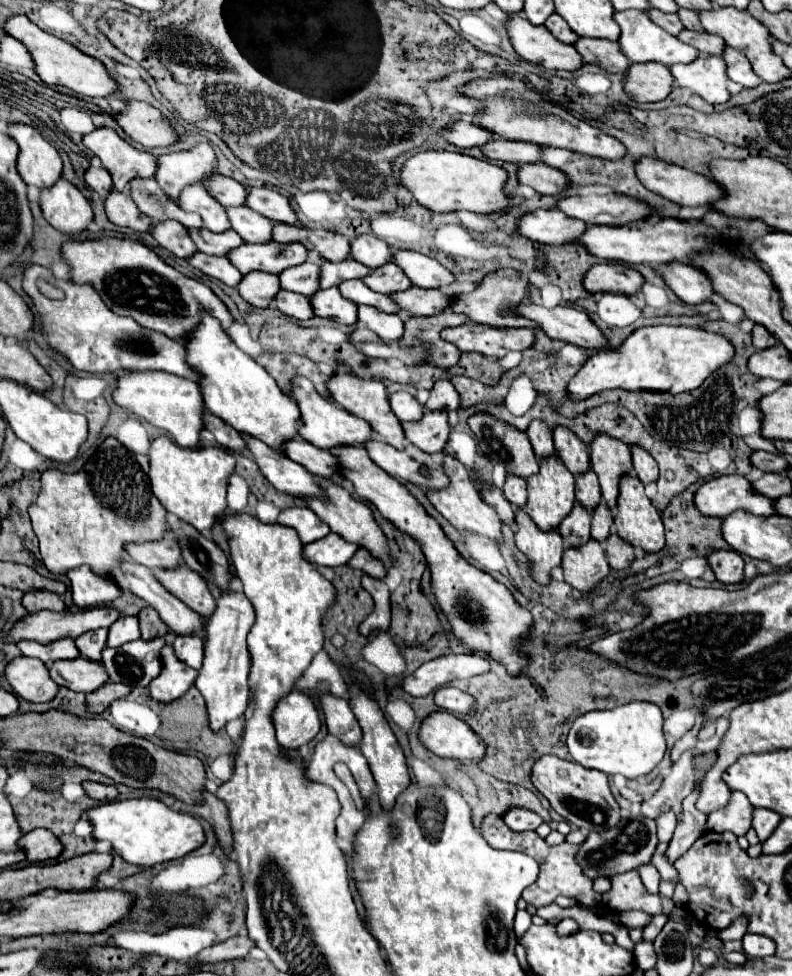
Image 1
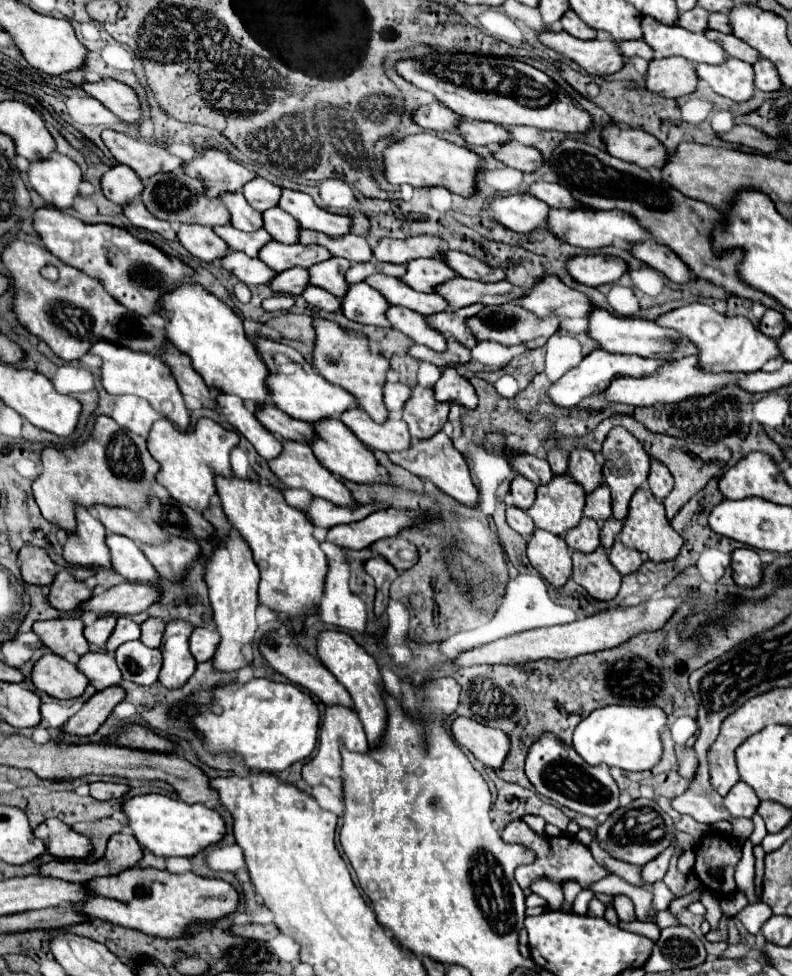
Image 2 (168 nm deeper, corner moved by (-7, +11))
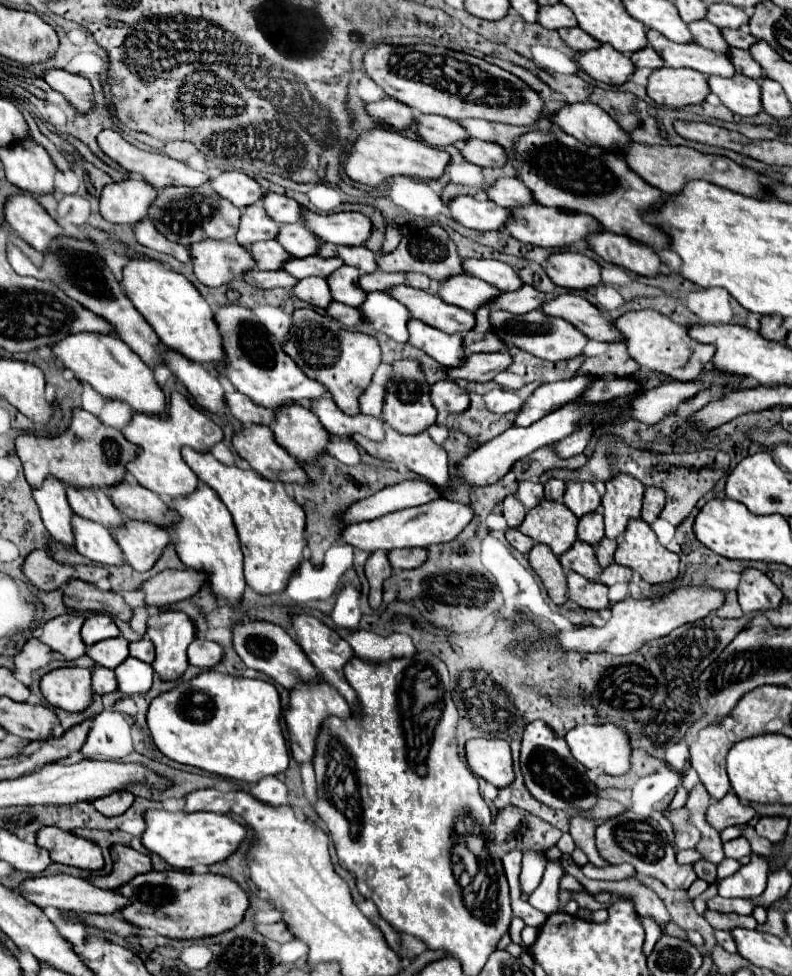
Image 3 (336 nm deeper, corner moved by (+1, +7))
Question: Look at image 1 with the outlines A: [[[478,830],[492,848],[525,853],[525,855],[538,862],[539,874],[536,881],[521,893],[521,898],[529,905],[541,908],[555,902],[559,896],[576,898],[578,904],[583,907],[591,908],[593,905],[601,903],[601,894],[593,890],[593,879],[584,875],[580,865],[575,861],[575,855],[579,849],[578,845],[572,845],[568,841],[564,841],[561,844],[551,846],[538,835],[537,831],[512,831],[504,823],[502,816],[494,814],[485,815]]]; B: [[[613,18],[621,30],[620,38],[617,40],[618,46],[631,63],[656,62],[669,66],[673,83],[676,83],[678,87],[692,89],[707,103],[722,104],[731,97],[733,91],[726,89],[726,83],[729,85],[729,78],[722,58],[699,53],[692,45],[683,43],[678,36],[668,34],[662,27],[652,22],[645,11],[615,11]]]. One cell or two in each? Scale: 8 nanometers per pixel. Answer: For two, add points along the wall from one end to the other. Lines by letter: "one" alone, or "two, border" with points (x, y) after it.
A: one
B: two, border (699, 54), (689, 62), (675, 63), (669, 66)

